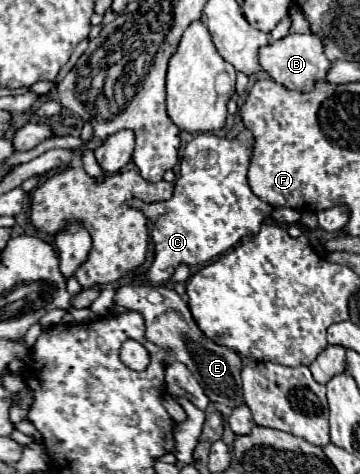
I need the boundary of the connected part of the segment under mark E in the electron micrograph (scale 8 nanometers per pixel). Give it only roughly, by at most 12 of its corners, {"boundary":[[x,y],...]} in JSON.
{"boundary":[[127,284],[147,340],[183,362],[213,404],[243,404],[241,358],[207,338],[165,286]]}

